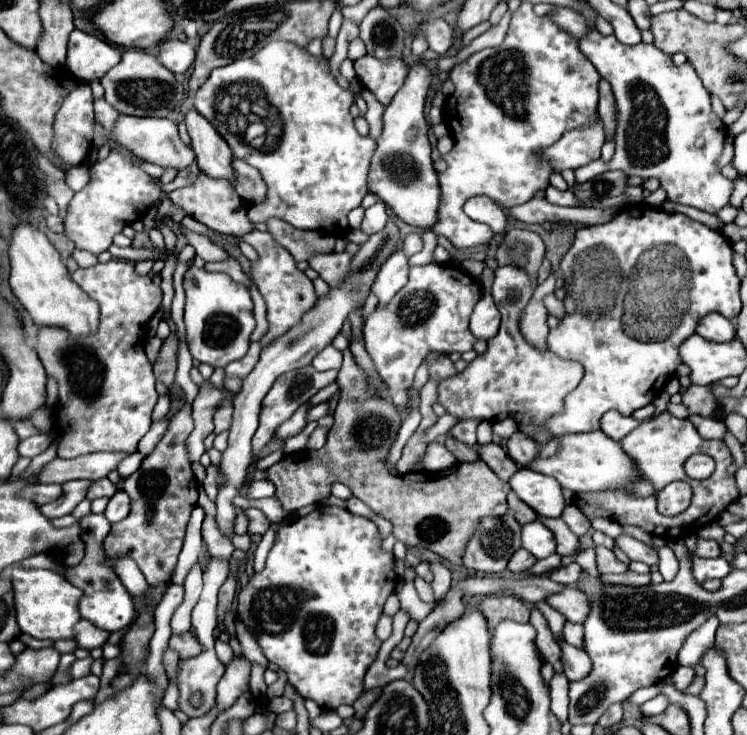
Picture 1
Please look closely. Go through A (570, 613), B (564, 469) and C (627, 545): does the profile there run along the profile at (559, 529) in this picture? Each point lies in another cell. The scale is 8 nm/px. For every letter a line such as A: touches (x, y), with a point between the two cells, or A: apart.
A: apart
B: apart
C: apart

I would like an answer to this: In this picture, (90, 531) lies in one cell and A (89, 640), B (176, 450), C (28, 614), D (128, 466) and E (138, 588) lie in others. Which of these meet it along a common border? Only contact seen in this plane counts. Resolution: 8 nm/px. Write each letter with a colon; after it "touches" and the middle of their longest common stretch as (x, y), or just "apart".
A: touches (95, 624)
B: touches (103, 541)
C: touches (81, 595)
D: apart
E: touches (122, 584)

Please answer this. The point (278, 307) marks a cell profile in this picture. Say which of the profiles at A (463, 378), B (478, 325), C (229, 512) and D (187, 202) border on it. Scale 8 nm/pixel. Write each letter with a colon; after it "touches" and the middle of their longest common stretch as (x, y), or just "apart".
A: apart
B: apart
C: touches (279, 337)
D: touches (246, 233)

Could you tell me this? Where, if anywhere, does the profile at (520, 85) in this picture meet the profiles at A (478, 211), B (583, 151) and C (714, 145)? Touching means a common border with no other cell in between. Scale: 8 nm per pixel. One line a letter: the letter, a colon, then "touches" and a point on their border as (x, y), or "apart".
A: touches (479, 221)
B: touches (559, 139)
C: touches (588, 59)

